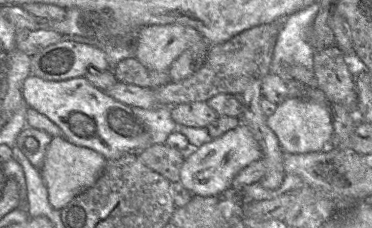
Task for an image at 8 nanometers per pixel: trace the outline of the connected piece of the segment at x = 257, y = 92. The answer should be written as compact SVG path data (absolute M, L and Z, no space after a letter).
M284 20L262 24L243 31L222 44L208 47L205 62L192 76L179 81L170 82L154 89L154 96L160 105L176 106L184 103L206 102L218 94L240 95L243 112L240 116L242 124L251 131L259 145L266 172L259 183L267 189L276 189L283 182L283 152L275 133L267 125L267 118L260 105L262 98L261 82L270 73L270 65L275 44Z

